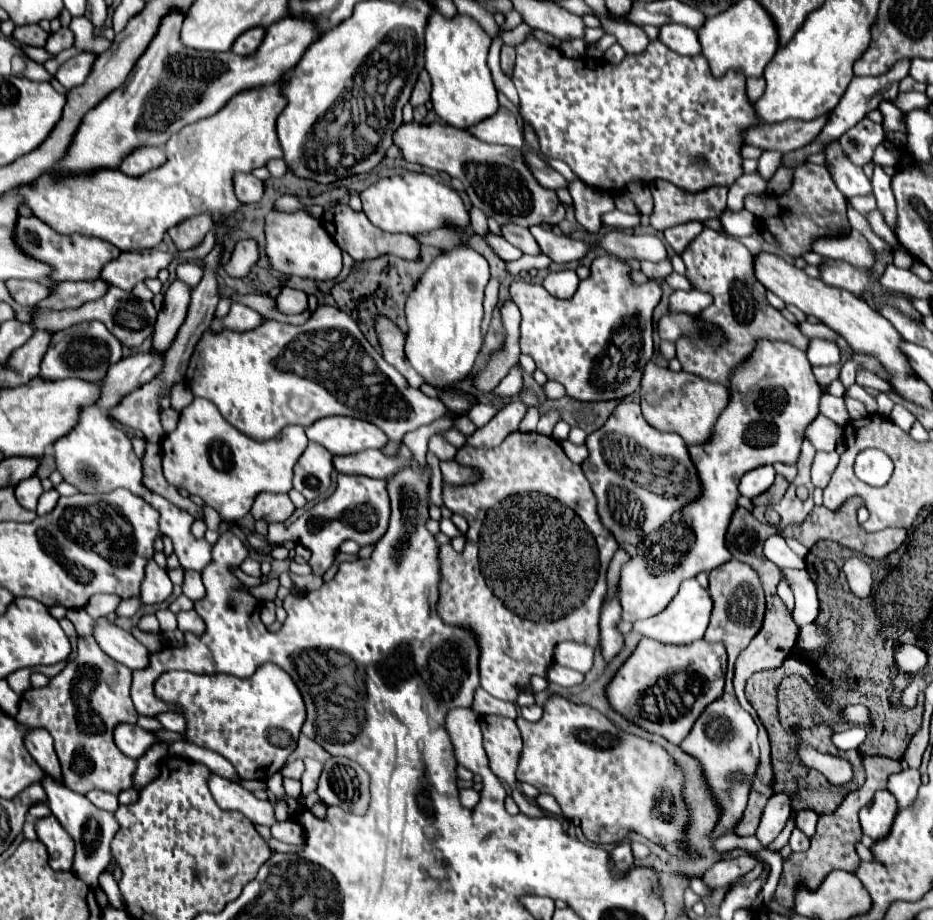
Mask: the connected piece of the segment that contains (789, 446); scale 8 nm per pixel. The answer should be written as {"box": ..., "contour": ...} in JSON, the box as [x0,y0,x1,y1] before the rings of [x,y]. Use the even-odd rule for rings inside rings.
{"box":[619,341,823,623],"contour":[[[781,341],[757,343],[751,357],[739,365],[731,377],[731,399],[715,425],[713,439],[705,445],[689,447],[689,455],[703,483],[701,497],[677,511],[663,529],[653,533],[653,537],[647,537],[639,555],[621,569],[619,603],[625,621],[633,623],[661,613],[677,595],[681,581],[701,571],[713,571],[731,559],[723,539],[737,507],[739,479],[749,469],[773,465],[775,461],[797,465],[805,429],[819,415],[821,395],[823,391],[803,351]],[[655,547],[661,549],[661,559],[677,557],[677,563],[665,563],[665,567],[661,567],[651,561]]]}

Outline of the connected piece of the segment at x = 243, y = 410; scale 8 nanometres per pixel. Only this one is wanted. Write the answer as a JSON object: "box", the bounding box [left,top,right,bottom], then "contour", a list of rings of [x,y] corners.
{"box":[185,305,459,443],"contour":[[[319,305],[307,323],[295,327],[267,321],[257,329],[243,333],[231,329],[213,333],[213,329],[207,329],[199,339],[199,345],[195,345],[185,383],[195,397],[215,403],[227,423],[259,441],[275,437],[287,425],[307,427],[321,417],[347,415],[377,425],[391,441],[401,443],[403,435],[409,431],[443,417],[459,417],[459,413],[451,411],[439,397],[427,397],[421,389],[409,387],[405,377],[369,345],[357,323],[345,311],[331,305]]]}

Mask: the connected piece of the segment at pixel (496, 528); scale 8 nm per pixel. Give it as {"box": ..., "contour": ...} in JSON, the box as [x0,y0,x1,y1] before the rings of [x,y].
{"box":[435,431,617,701],"contour":[[[515,431],[515,433],[509,433],[499,447],[493,447],[493,449],[481,449],[481,447],[465,445],[457,451],[455,461],[459,461],[459,465],[477,469],[479,479],[475,483],[467,483],[467,485],[443,483],[441,499],[443,499],[445,507],[451,509],[453,513],[463,515],[469,523],[469,531],[467,531],[465,549],[461,553],[457,553],[451,545],[441,545],[441,549],[439,549],[441,579],[439,579],[439,601],[437,601],[435,609],[447,625],[455,625],[455,627],[463,627],[463,629],[467,627],[473,635],[477,633],[477,645],[479,645],[479,653],[481,653],[481,657],[479,657],[481,687],[497,699],[515,701],[519,689],[529,685],[531,675],[541,675],[541,677],[545,675],[545,669],[551,665],[553,645],[557,645],[559,641],[577,641],[577,643],[585,643],[585,645],[599,645],[599,627],[597,625],[599,625],[599,609],[601,609],[601,603],[603,603],[603,597],[607,591],[605,573],[607,573],[609,561],[613,559],[613,555],[617,551],[617,541],[611,537],[611,533],[599,521],[599,515],[595,509],[597,501],[595,501],[591,485],[585,479],[581,467],[577,463],[573,463],[565,455],[561,445],[547,435]]]}

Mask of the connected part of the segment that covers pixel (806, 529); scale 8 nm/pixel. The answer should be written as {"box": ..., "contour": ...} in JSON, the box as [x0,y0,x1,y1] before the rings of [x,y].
{"box":[797,497,905,559],"contour":[[[851,497],[843,503],[838,511],[831,511],[824,505],[814,506],[802,525],[797,527],[800,531],[798,540],[808,549],[811,549],[819,540],[831,539],[843,547],[849,547],[849,549],[859,551],[859,553],[873,557],[873,559],[887,557],[891,551],[895,551],[905,541],[905,531],[877,531],[877,533],[861,531],[857,525],[857,509],[861,505],[863,505],[861,497]]]}

